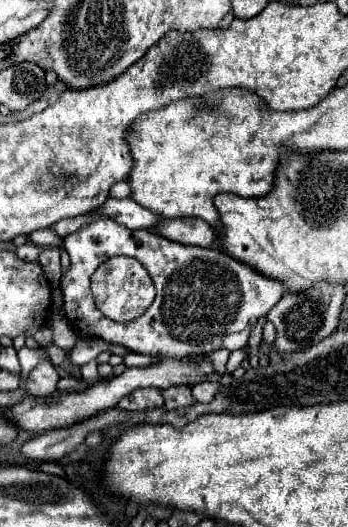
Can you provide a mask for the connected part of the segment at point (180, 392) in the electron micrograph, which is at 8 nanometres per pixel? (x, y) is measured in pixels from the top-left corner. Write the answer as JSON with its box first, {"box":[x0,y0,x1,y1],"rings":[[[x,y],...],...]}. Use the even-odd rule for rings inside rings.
{"box":[162,385,196,411],"rings":[[[182,385],[182,387],[170,387],[170,389],[164,389],[162,395],[164,395],[164,399],[166,399],[164,407],[166,407],[168,411],[172,411],[172,409],[184,409],[184,407],[196,403],[194,397],[192,397],[190,387],[184,387],[184,385]]]}

